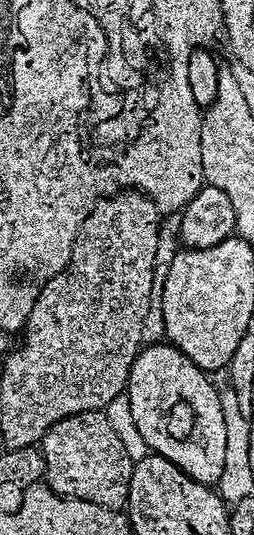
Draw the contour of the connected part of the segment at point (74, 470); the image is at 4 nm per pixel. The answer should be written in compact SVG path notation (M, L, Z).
M96 409L76 413L55 423L45 432L39 445L45 455L44 480L55 493L78 497L80 501L100 505L106 511L121 511L129 503L135 457L125 446L126 438L105 415Z

